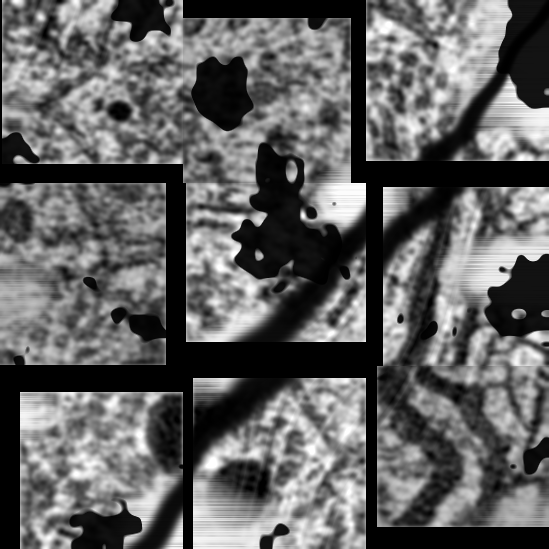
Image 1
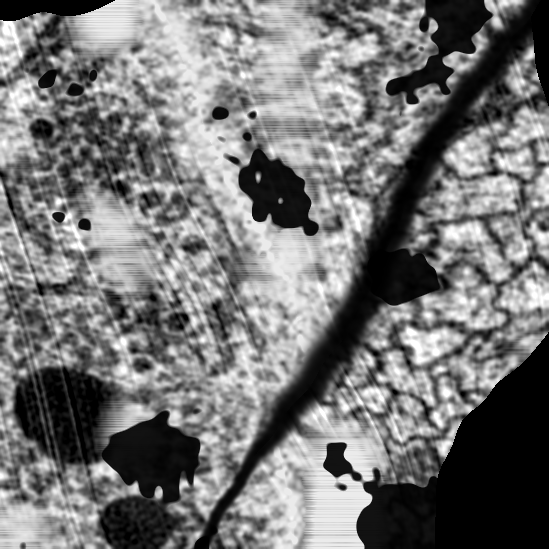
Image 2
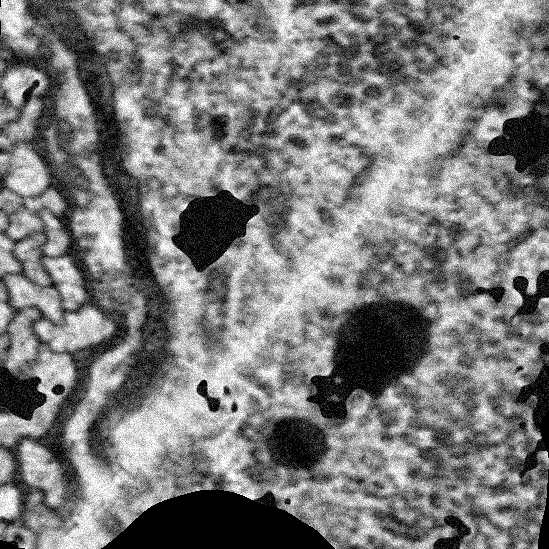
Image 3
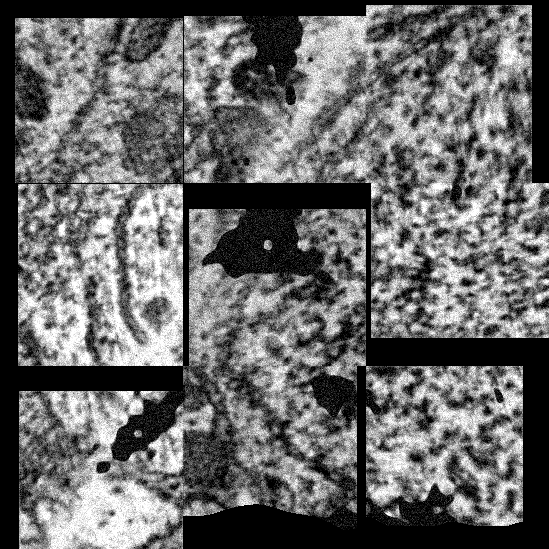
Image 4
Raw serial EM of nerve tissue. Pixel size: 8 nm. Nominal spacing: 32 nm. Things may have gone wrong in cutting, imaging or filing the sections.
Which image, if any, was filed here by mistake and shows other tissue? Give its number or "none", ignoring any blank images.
4

